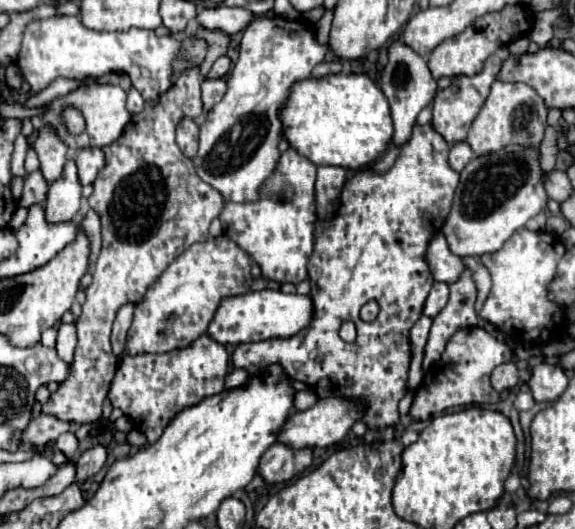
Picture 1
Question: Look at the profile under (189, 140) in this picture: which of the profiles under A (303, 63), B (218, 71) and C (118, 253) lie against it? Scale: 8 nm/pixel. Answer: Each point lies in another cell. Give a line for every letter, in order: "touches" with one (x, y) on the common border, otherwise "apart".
A: touches (198, 140)
B: apart
C: touches (175, 138)

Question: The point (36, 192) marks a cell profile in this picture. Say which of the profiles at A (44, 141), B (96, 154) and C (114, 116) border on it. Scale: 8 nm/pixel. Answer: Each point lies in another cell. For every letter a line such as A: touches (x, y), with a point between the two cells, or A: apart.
A: touches (44, 177)
B: apart
C: apart

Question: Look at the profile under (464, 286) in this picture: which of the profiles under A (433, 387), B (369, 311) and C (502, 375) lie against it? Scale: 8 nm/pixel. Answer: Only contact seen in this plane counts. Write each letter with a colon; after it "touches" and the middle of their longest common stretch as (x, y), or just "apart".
A: touches (445, 346)
B: apart
C: apart

